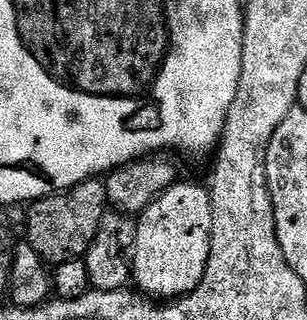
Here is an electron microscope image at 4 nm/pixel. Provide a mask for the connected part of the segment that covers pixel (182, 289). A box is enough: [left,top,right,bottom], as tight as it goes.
[132,181,213,301]

